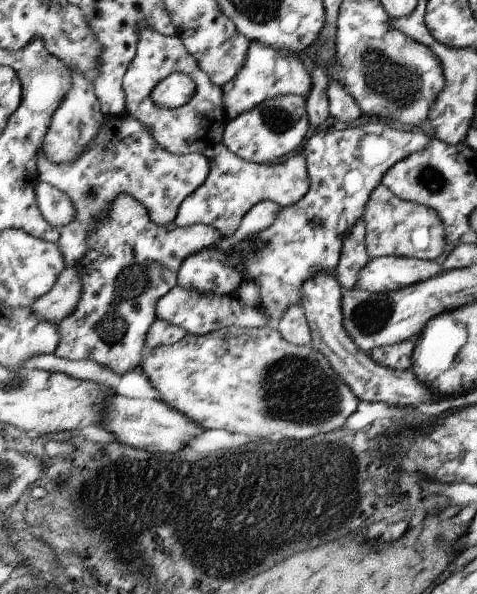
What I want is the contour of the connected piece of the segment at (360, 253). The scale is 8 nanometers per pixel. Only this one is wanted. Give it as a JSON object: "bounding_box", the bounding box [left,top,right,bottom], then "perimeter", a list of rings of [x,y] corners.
{"bounding_box":[336,218,371,292],"perimeter":[[[361,218],[345,239],[341,261],[336,267],[337,279],[343,292],[357,287],[359,274],[371,259],[366,250],[366,223]]]}

